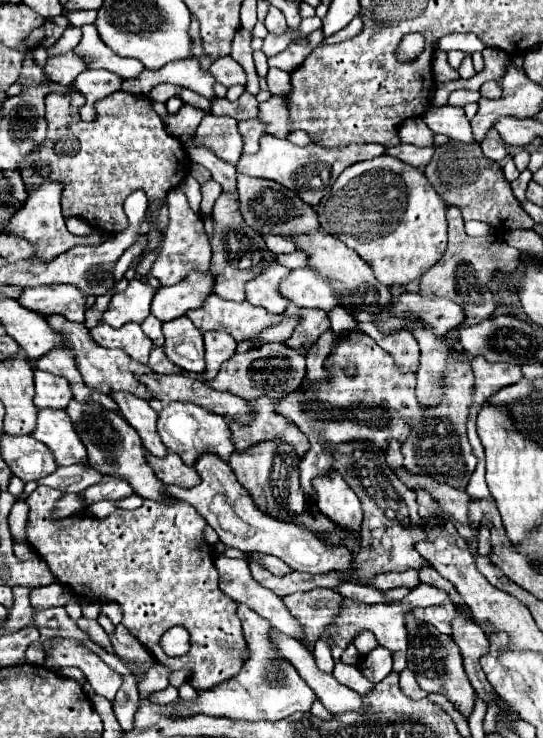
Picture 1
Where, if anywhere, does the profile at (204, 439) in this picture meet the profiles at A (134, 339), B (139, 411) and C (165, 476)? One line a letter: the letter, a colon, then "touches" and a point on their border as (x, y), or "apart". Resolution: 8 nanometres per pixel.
A: apart
B: touches (158, 433)
C: touches (180, 457)

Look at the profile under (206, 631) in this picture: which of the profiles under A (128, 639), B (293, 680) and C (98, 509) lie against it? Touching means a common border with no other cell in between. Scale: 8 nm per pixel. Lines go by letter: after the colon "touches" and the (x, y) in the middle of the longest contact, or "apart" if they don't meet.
A: touches (138, 640)
B: touches (224, 680)
C: touches (103, 517)

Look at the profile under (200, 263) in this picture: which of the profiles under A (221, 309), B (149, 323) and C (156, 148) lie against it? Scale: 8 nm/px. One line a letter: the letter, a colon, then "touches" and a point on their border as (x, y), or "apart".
A: apart
B: apart
C: touches (170, 190)

